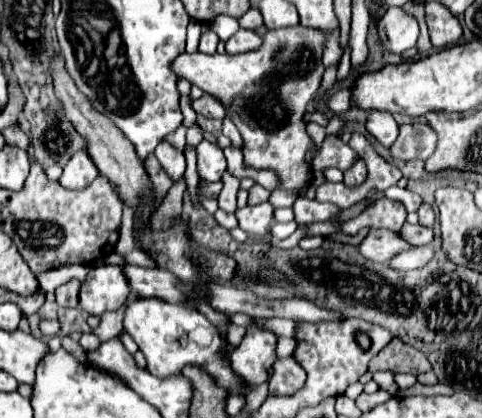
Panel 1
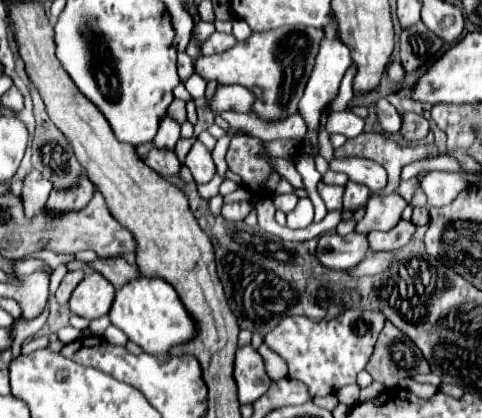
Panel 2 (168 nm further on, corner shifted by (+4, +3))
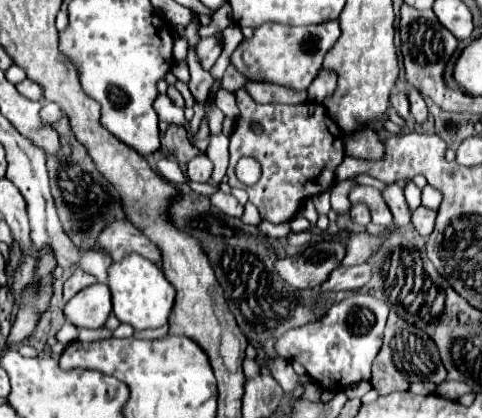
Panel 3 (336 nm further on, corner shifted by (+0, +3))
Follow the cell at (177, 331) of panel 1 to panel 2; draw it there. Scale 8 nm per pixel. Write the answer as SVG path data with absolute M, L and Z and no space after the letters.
M137 277L129 281L129 285L125 285L115 293L109 319L133 343L137 343L145 353L151 353L153 357L157 357L161 363L169 359L169 353L175 345L183 345L197 335L197 321L185 309L175 289L161 279Z

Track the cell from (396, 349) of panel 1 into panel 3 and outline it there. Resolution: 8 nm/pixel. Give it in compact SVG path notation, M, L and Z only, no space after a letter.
M391 311L387 329L385 329L383 347L373 363L373 379L371 379L373 389L379 395L389 395L393 391L407 391L409 385L415 381L433 381L439 385L445 381L445 377L447 377L447 371L439 359L437 345L431 341L431 337L421 329L409 325L407 321L403 321Z

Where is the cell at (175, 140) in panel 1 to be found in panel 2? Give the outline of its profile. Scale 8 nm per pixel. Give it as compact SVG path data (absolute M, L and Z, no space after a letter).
M173 99L173 103L169 105L169 109L167 109L167 113L169 113L169 117L173 119L173 121L177 121L179 125L183 125L185 123L185 101L179 101L179 99Z

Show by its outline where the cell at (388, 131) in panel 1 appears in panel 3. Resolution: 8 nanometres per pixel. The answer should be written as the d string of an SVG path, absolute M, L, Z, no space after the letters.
M395 89L393 95L391 95L391 107L393 107L403 119L407 119L407 117L409 117L409 99L407 99L407 93Z

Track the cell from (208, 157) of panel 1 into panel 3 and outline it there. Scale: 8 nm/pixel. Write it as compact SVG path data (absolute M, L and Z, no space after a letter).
M199 155L187 165L189 181L197 181L197 183L205 183L211 177L211 171L213 171L213 163L209 161L207 155Z

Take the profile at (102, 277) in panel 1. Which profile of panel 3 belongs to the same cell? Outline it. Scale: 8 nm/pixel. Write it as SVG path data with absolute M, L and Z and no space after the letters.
M97 283L79 291L65 307L63 313L77 329L99 329L111 313L111 293L105 283Z

